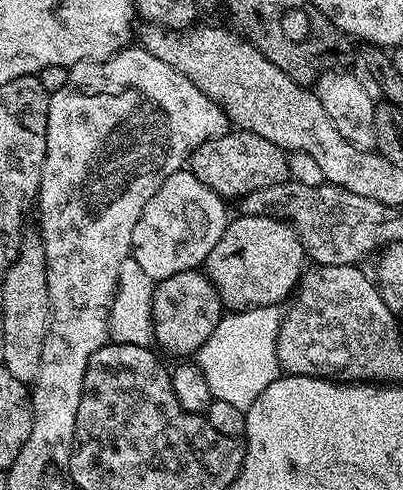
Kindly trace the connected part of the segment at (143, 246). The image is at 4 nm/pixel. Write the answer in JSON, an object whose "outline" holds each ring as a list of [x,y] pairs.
{"outline":[[[190,170],[169,174],[157,194],[149,198],[137,226],[133,226],[131,256],[137,266],[156,282],[190,268],[199,268],[227,229],[229,215],[223,204],[226,204],[224,197],[205,186]]]}

